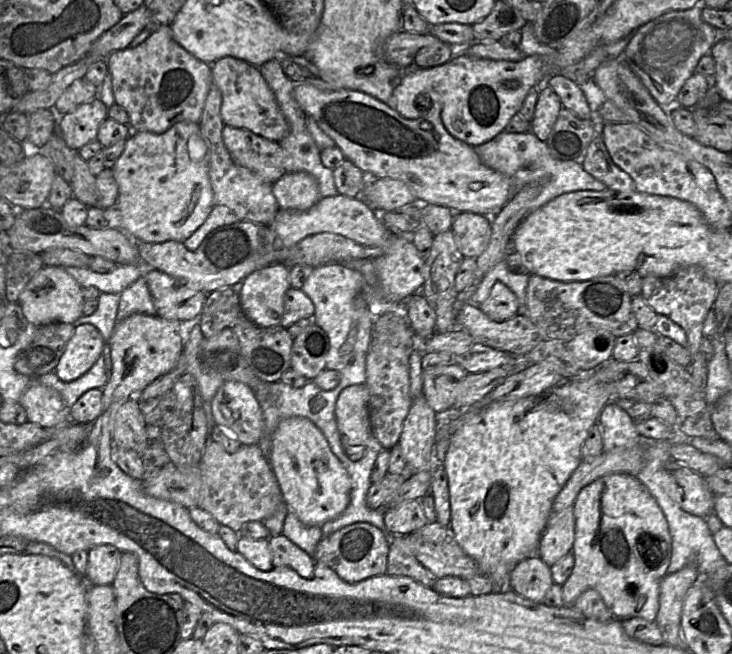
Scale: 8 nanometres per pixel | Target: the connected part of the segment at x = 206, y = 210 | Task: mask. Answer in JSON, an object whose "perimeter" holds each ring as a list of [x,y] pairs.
{"perimeter":[[[181,121],[162,134],[132,131],[112,171],[118,185],[115,208],[119,213],[119,229],[142,242],[172,240],[183,243],[205,222],[214,207],[214,194],[208,175],[208,147],[199,123]]]}

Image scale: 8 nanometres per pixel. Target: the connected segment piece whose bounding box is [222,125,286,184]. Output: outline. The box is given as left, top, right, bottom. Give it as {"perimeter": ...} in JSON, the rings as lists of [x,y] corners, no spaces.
{"perimeter":[[[224,125],[222,139],[232,160],[264,181],[274,184],[286,173],[284,151],[279,142],[271,141],[245,129]]]}

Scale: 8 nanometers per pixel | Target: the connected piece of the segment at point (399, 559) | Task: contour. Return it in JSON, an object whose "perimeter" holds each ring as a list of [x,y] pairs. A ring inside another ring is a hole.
{"perimeter":[[[390,545],[385,574],[407,576],[427,587],[432,587],[437,579],[415,556],[405,553],[397,545]]]}

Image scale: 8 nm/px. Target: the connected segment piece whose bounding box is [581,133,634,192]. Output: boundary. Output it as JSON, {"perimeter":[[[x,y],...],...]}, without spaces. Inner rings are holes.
{"perimeter":[[[597,133],[581,159],[583,169],[607,189],[630,192],[634,190],[632,178],[611,159],[603,141],[602,133]]]}

